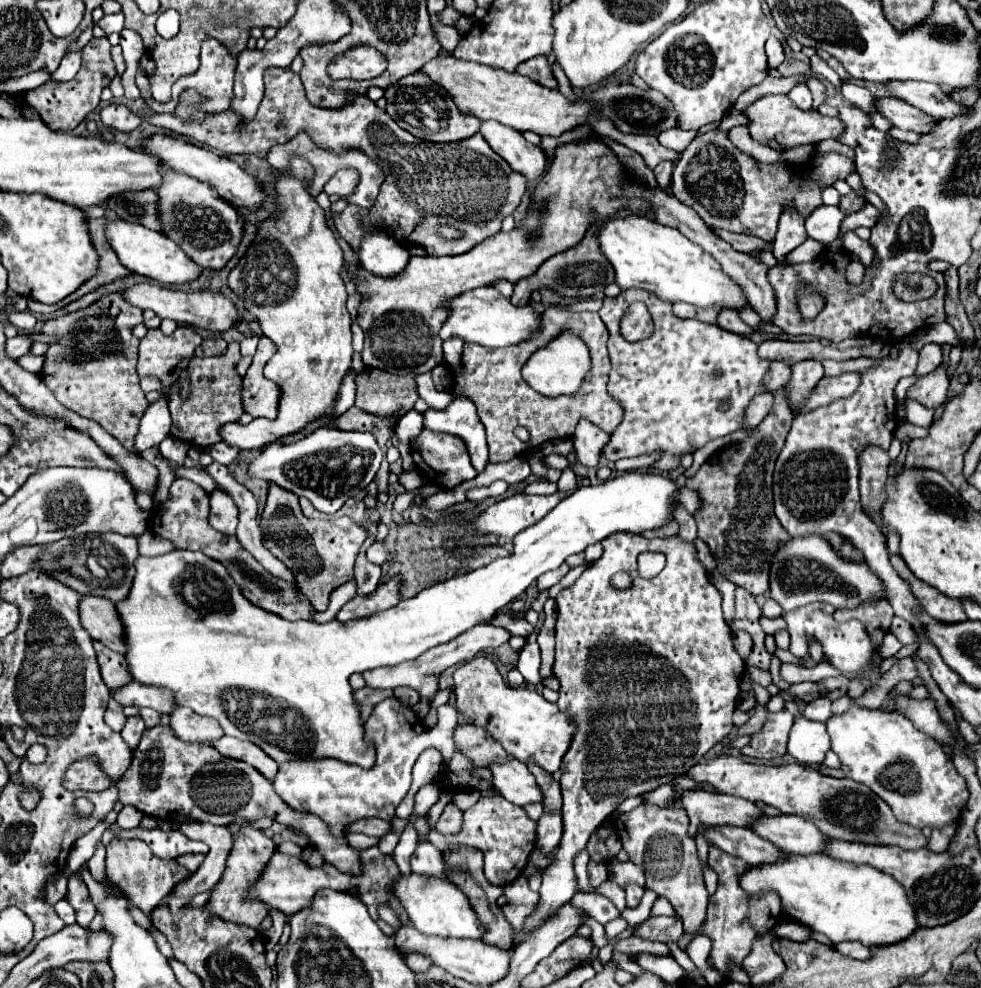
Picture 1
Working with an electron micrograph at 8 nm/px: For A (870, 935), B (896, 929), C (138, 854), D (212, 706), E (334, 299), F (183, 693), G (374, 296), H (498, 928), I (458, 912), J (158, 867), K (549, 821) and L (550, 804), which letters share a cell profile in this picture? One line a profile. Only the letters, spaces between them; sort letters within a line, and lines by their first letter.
A B
C J
D F
E
G
H
I
K
L

